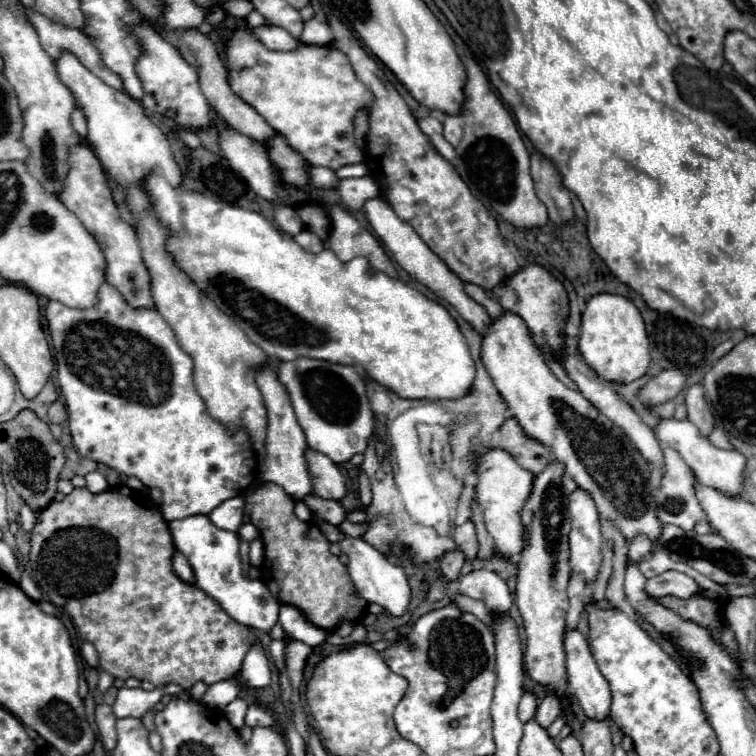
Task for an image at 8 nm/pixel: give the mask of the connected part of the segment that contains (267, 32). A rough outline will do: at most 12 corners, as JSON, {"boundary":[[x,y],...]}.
{"boundary":[[270,24],[252,32],[270,50],[288,50],[300,44],[284,28]]}

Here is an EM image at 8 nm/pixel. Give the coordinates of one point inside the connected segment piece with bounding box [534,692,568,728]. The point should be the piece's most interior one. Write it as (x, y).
(552, 705)

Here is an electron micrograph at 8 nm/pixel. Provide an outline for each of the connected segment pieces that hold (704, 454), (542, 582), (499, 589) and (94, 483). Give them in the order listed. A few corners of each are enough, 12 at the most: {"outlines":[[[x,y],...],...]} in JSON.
{"outlines":[[[660,420],[674,448],[704,486],[744,494],[746,458],[720,450],[690,420]],[[564,464],[534,476],[518,554],[524,668],[566,690]],[[484,568],[462,576],[460,592],[506,614],[512,598],[506,582]],[[100,472],[86,474],[86,488],[94,494],[108,490]]]}

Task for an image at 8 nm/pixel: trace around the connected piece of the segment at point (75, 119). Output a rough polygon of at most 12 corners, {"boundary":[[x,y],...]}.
{"boundary":[[74,110],[70,122],[78,136],[86,136],[86,118]]}

